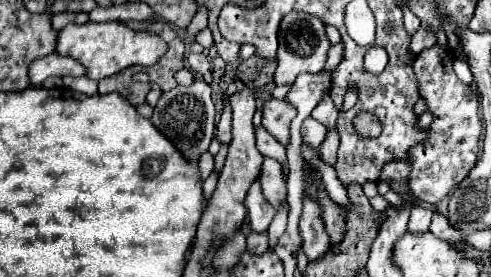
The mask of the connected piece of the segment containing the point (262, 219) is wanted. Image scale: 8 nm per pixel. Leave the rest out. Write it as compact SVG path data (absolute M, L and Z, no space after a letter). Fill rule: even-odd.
M260 180L252 182L252 186L248 190L248 198L244 200L244 206L248 208L250 228L256 232L266 232L276 210L272 210L272 206L268 206L268 200L264 198L264 194L260 190Z

